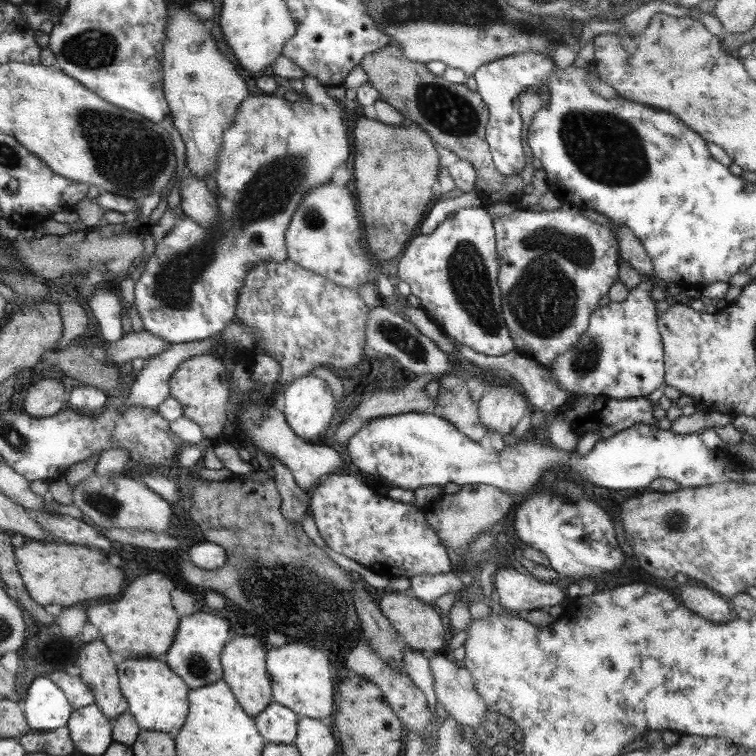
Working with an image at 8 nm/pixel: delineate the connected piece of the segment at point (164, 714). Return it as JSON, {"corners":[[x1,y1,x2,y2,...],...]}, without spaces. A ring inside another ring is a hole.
{"corners":[[120,659,117,663,120,687,128,701,129,714,136,719,144,731,157,731,176,734,187,720,188,686,162,659]]}

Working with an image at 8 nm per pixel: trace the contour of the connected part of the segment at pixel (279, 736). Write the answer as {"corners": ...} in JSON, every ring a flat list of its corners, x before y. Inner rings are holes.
{"corners":[[272,702,254,716,256,729,269,744,289,745,296,741,299,715,289,707]]}

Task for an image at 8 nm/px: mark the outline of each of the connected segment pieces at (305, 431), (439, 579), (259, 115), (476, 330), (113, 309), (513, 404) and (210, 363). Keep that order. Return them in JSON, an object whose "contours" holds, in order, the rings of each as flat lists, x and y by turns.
{"contours":[[[311,374,284,387,284,415,292,431,308,441,327,428,333,414,333,396,322,379]],[[452,571,445,574,416,574,408,578,410,588,408,593,421,602,427,602,429,605,435,604,440,597,445,594,459,594,459,591,465,586,463,582]],[[305,75,302,85,306,99,301,104,269,94,249,95,240,104,234,121,224,130,224,142,217,155,218,221,213,226,200,226,185,215,155,245,153,255,146,256,143,272,135,282,133,306,143,331,163,339,167,345,205,340,222,333,235,319,240,290,248,272,265,262,287,261,285,230,296,206,309,189,329,181,335,168,349,156,342,101,333,101,325,93,325,86,312,76]],[[480,206,460,208,454,212,454,216,440,222,430,234,417,235,409,241,397,264,400,284,408,287,410,295,418,300,418,307,427,312,440,332,447,339,485,356,501,356,515,350,511,332,505,326,503,304,497,286,498,258,493,227,491,218]],[[106,288,92,289,90,292,91,298,87,300,87,310,93,316,93,320,97,322,101,338,107,343,117,342,119,338,124,336,121,328,121,304,119,304,119,298,113,292,107,292]],[[511,383,487,387,477,403,477,420,487,432,498,432,503,439,527,410,523,396,519,396,509,385]],[[209,353,197,355,179,364,169,381,169,397,181,404,182,416,192,420,206,439,213,440,221,434,221,426,225,422,225,406,229,398,227,372,223,364]]]}

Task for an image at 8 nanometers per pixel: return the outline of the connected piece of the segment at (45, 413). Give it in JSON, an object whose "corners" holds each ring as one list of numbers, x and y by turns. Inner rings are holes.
{"corners":[[50,376,31,385,23,399,25,414,43,418,59,413,65,408,65,390,61,379]]}

